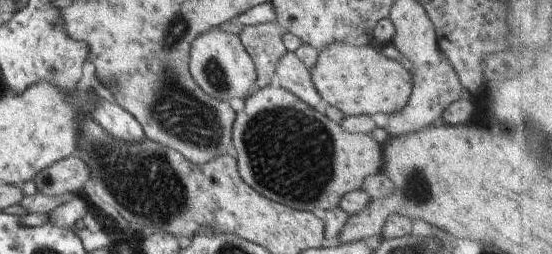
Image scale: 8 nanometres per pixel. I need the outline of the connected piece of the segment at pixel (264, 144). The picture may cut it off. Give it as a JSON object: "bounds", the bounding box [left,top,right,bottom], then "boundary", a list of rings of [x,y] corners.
{"bounds":[232,84,383,211],"boundary":[[[273,84],[265,86],[253,91],[244,102],[245,108],[236,113],[232,129],[238,173],[249,187],[271,201],[297,211],[327,211],[337,207],[346,193],[361,190],[367,177],[383,171],[383,147],[373,135],[347,133],[342,126],[286,89]]]}

